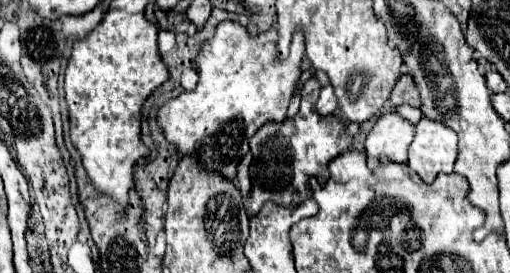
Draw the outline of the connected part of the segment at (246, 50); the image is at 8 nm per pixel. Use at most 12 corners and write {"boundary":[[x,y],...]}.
{"boundary":[[222,21],[194,91],[158,113],[168,143],[236,177],[250,137],[284,121],[304,33]]}

